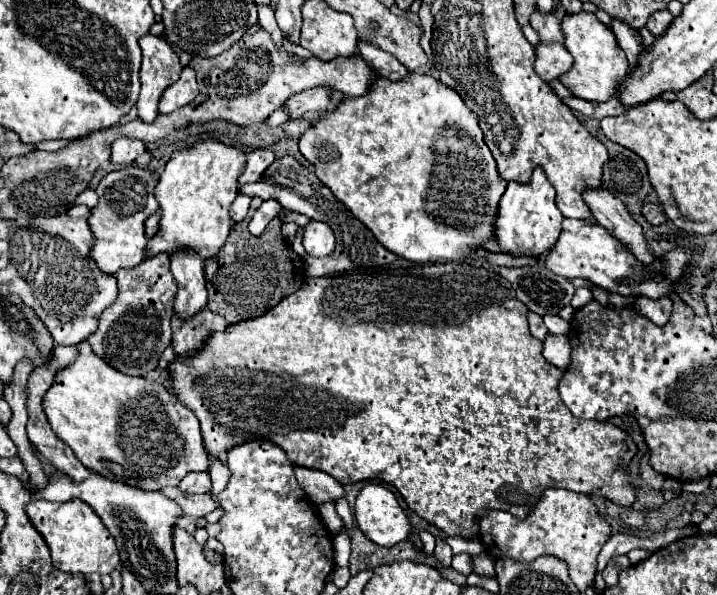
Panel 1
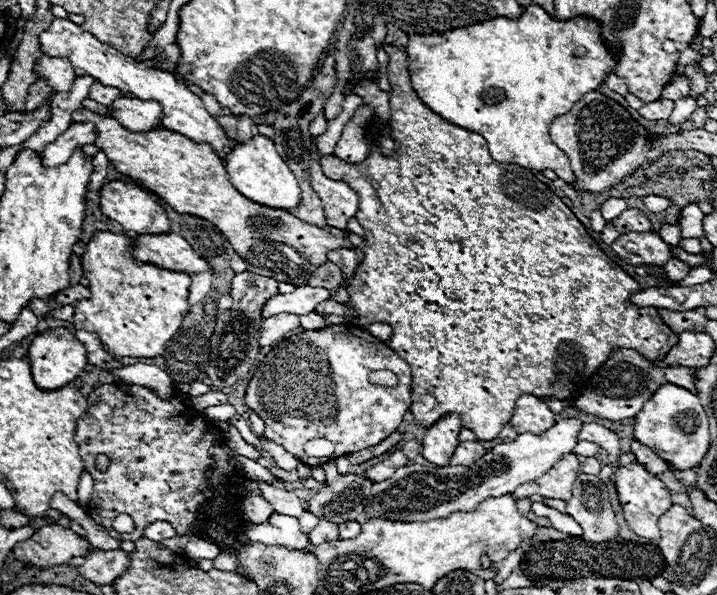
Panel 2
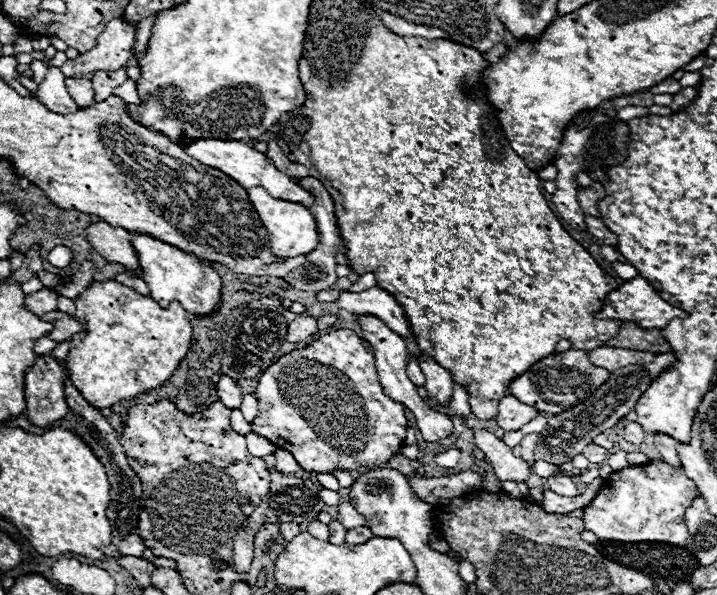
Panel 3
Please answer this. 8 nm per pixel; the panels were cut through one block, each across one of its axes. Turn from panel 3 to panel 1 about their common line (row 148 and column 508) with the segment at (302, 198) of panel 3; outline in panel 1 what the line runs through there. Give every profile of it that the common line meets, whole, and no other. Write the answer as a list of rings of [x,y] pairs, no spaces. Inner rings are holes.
[[[536,168],[530,184],[508,184],[506,192],[500,198],[494,222],[494,240],[498,242],[500,250],[512,256],[532,258],[538,258],[548,252],[548,248],[552,248],[552,244],[556,242],[556,236],[560,236],[564,220],[564,216],[560,216],[560,210],[556,208],[554,198],[556,192],[544,176],[542,168]]]

